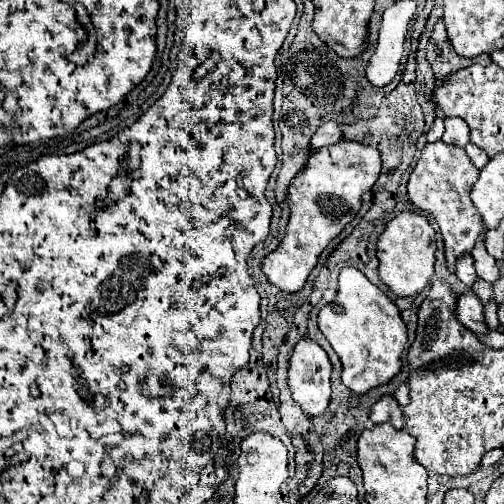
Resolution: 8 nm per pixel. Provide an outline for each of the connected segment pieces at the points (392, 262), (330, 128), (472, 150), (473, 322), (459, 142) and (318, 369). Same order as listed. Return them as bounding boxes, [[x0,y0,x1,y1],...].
[[377,212,435,298],[311,122,343,150],[465,144,489,168],[457,292,487,332],[441,118,469,148],[287,338,331,416]]

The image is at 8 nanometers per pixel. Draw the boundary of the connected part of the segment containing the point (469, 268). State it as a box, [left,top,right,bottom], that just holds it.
[457,256,477,288]

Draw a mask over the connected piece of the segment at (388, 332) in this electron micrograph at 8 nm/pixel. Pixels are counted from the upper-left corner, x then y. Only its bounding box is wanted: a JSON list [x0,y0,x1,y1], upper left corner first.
[317,266,407,394]

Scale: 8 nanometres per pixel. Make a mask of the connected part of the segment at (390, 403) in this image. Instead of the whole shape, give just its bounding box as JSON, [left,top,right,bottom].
[371,396,403,430]

